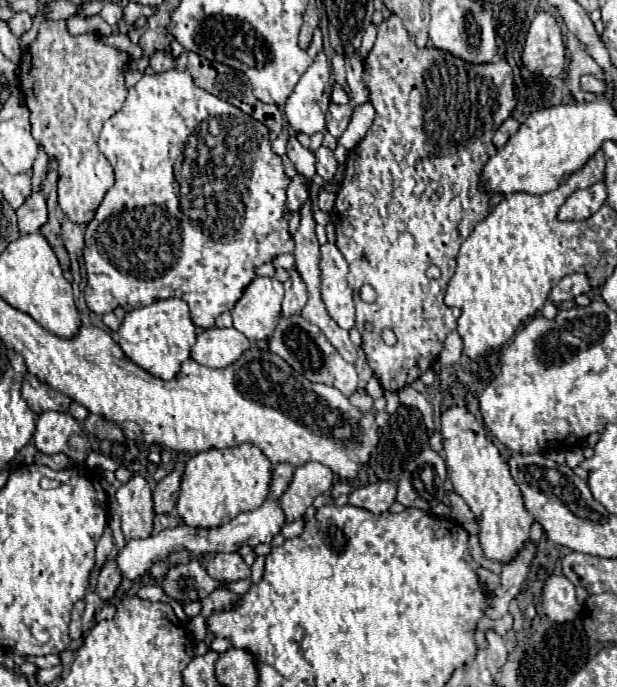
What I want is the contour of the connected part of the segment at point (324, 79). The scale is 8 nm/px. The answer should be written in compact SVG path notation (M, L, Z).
M319 52L283 108L285 118L295 132L305 132L311 136L325 130L325 112L331 100L331 88L331 66L325 52Z

